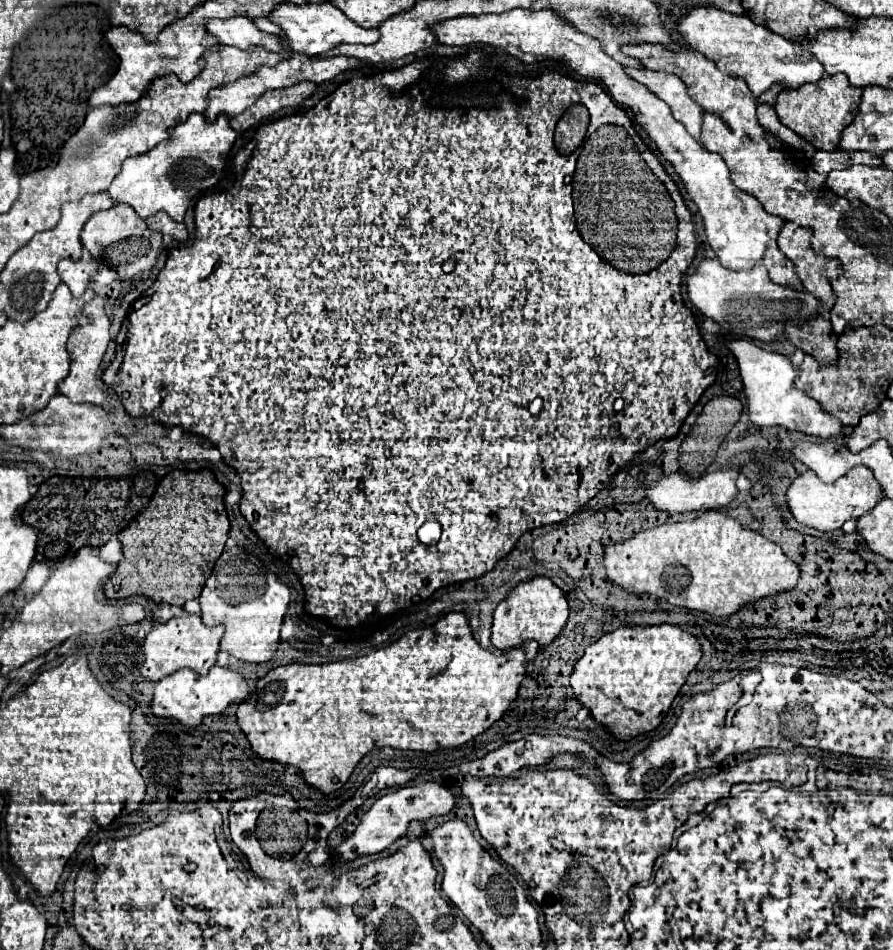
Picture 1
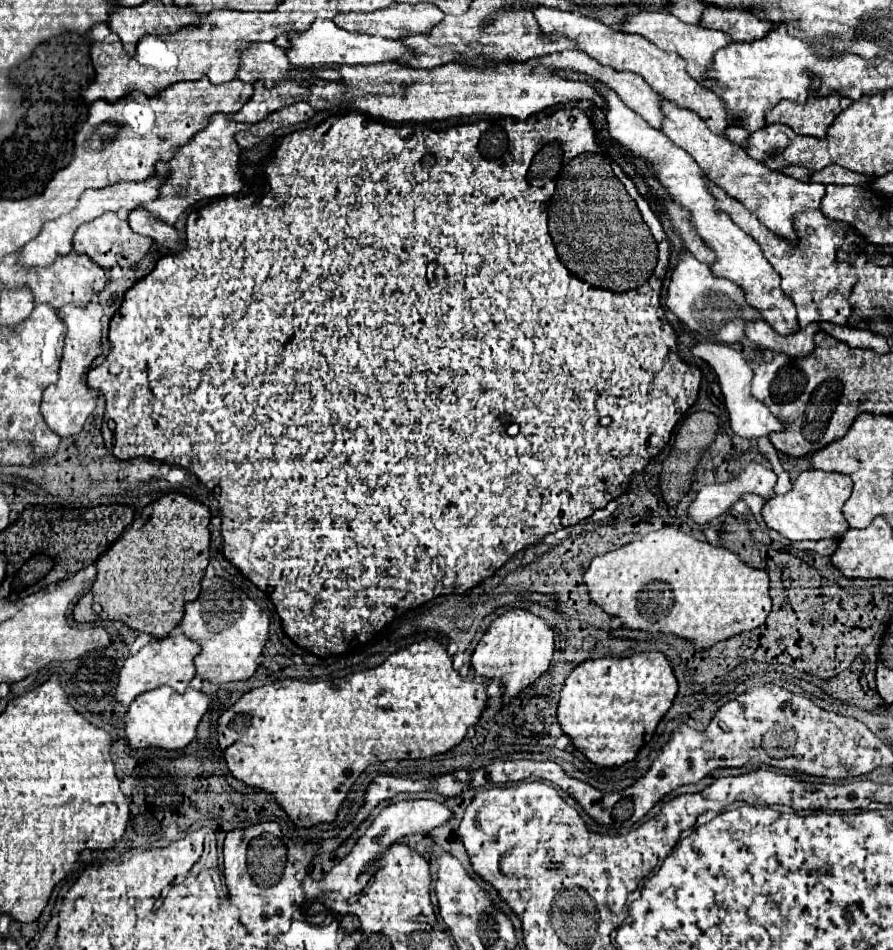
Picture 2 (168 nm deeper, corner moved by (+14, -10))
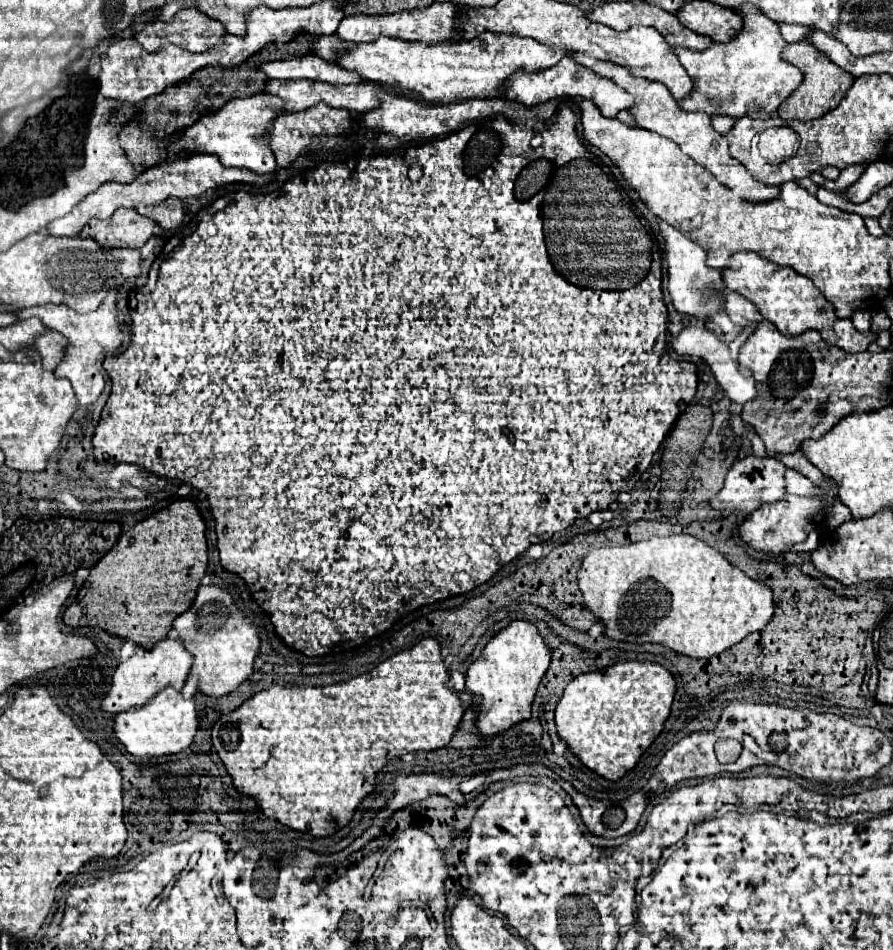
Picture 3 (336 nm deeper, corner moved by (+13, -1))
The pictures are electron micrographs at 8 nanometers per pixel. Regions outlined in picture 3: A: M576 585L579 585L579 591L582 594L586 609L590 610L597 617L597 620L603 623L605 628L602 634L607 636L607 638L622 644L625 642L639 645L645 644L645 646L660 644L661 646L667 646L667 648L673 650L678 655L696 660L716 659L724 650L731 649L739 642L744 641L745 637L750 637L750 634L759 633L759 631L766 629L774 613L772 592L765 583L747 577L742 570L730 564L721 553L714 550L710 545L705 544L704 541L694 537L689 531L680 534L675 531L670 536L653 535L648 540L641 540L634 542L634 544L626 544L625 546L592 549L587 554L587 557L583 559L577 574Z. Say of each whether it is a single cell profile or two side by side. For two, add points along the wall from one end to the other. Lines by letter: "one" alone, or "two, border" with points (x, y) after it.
A: one

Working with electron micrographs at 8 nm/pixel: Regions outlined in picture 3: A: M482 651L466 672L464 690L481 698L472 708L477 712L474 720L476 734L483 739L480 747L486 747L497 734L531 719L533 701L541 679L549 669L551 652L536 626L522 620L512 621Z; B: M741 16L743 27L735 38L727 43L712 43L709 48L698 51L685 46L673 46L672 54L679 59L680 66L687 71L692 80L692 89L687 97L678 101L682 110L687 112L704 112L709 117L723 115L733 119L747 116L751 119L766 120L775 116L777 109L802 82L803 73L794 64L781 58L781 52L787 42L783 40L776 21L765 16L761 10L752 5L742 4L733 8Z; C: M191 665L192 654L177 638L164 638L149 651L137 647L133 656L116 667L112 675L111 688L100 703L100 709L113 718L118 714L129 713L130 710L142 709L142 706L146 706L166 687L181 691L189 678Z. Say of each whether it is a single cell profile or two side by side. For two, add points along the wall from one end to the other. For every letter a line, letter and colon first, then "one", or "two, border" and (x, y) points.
A: one
B: one
C: one

